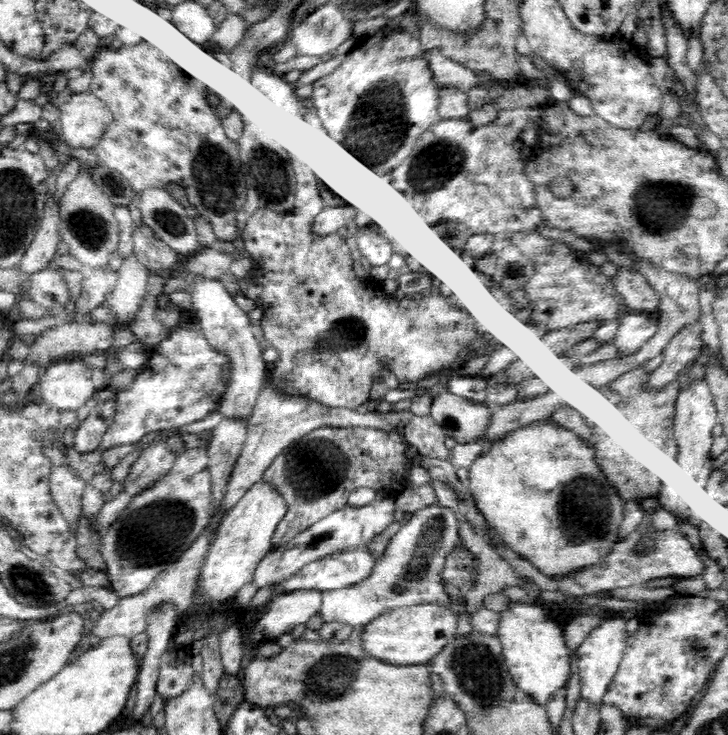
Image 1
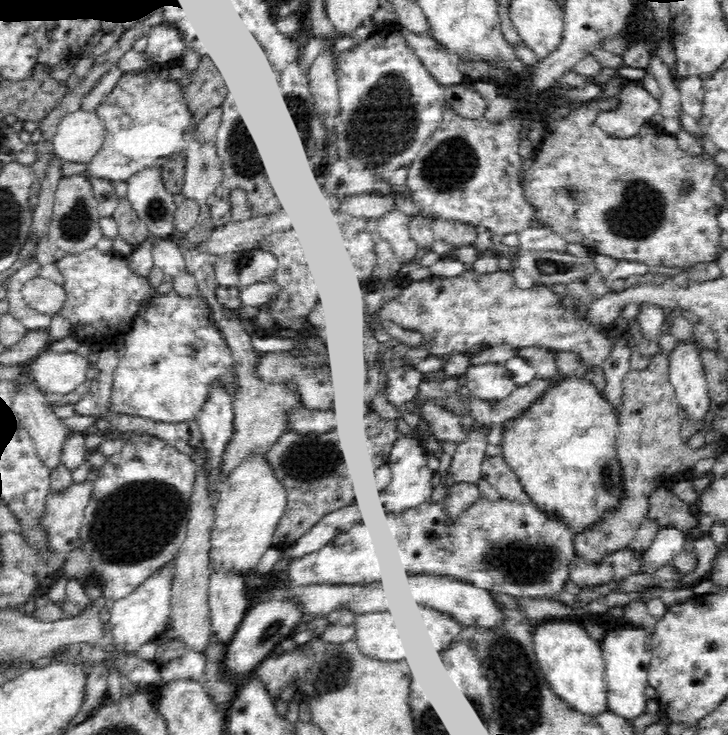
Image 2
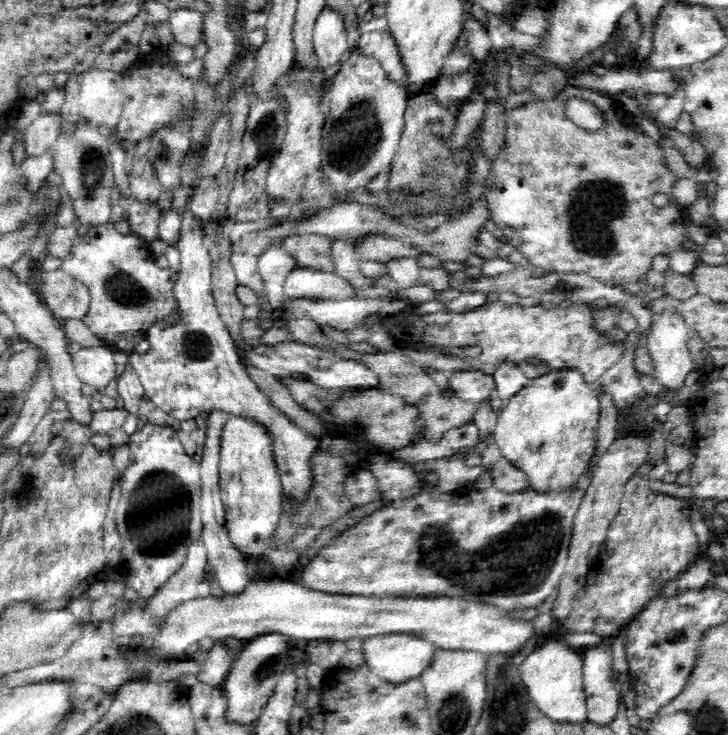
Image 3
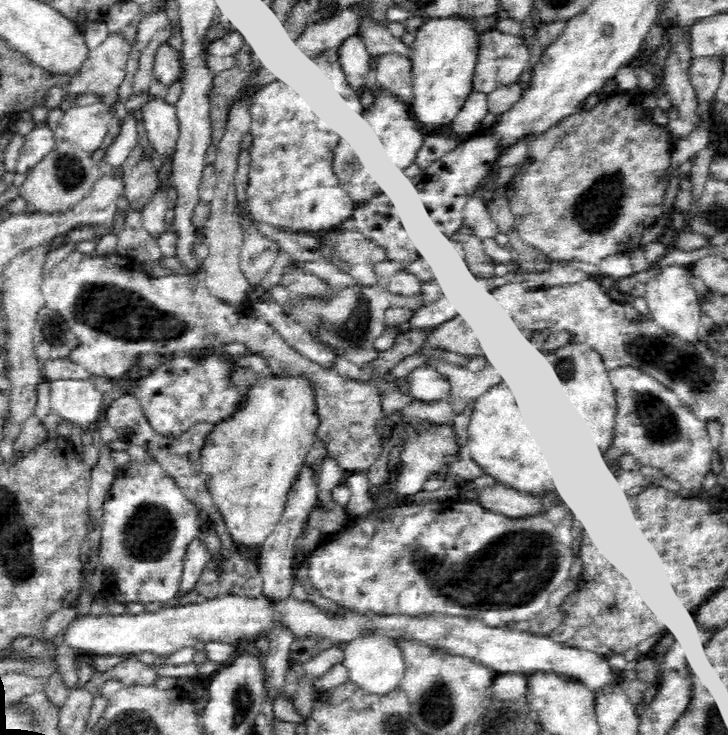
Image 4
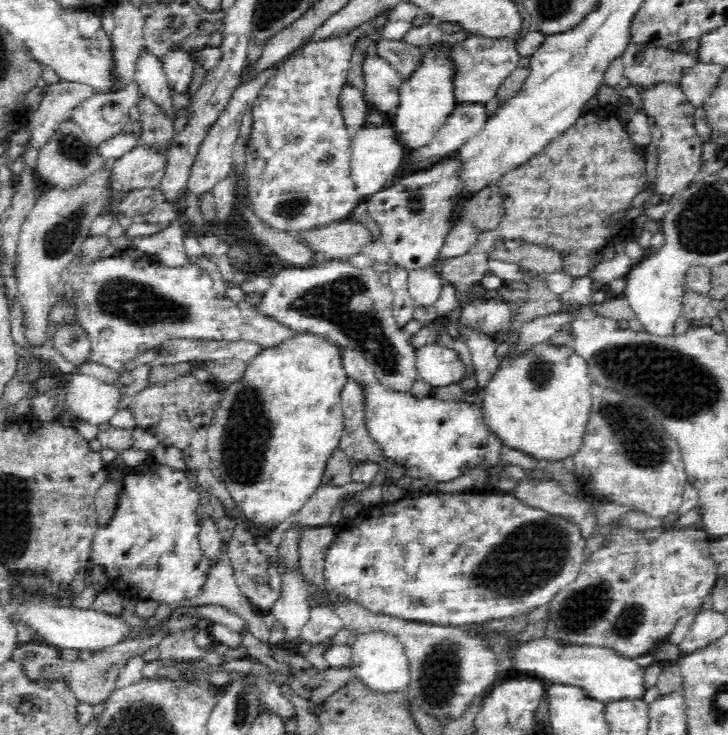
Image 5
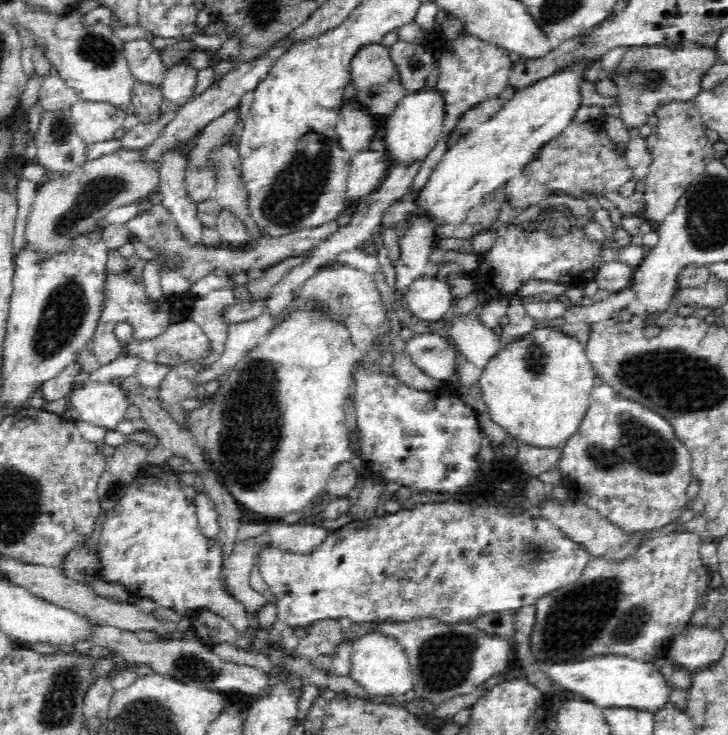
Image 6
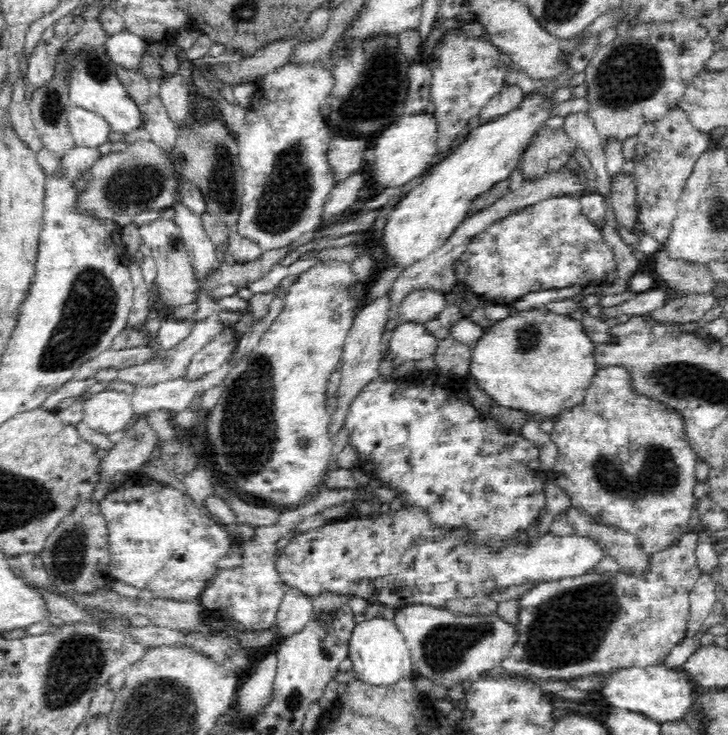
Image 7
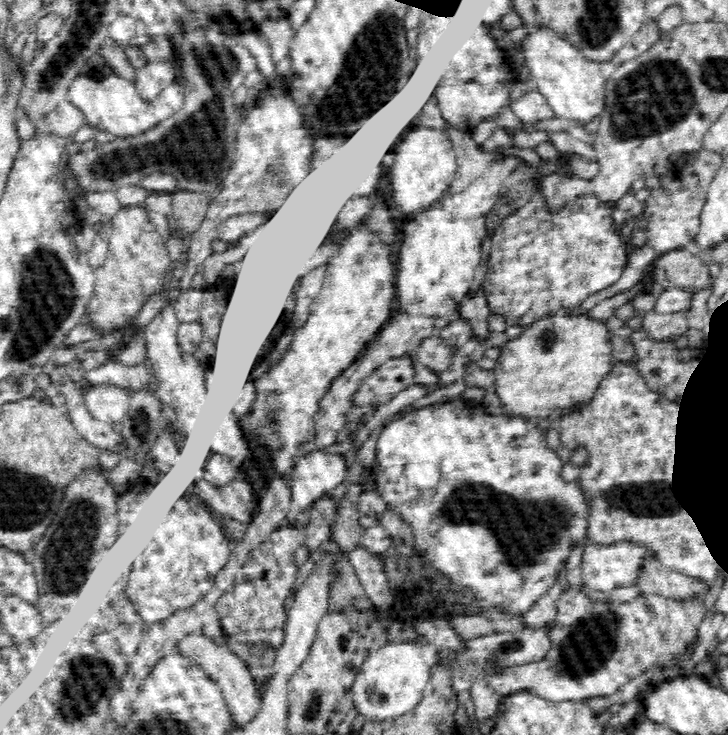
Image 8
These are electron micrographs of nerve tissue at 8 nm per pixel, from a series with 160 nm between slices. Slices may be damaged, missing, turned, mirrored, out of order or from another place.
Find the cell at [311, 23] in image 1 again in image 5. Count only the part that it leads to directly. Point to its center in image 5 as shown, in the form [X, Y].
[354, 109]

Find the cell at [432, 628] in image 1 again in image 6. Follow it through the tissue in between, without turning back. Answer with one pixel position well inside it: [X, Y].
[378, 664]

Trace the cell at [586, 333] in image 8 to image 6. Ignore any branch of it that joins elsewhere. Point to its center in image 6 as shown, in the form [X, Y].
[538, 389]

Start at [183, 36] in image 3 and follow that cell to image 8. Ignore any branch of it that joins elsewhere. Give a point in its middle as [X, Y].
[108, 103]

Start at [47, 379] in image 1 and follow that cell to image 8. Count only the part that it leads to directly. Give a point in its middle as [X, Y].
[110, 404]

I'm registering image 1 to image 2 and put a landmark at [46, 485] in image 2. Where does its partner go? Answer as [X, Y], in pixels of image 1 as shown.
[62, 510]

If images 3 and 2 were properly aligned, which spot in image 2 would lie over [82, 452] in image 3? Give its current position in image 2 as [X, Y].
[41, 475]

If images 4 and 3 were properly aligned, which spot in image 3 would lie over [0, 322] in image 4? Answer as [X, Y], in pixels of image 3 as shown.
[23, 298]

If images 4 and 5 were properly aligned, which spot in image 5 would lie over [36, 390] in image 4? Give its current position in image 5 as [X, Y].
[47, 382]

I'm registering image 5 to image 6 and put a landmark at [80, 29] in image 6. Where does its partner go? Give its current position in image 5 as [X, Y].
[80, 29]

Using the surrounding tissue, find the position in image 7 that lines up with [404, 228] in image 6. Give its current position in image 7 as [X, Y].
[396, 230]

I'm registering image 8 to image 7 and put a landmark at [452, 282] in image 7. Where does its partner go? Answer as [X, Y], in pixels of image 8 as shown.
[482, 301]

